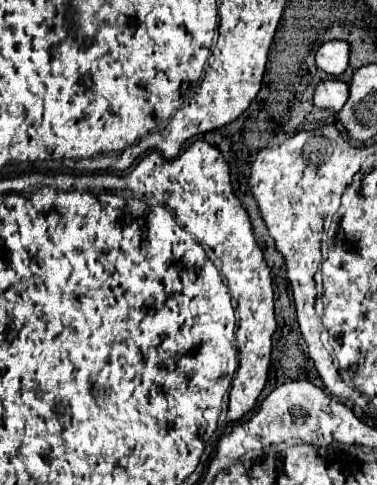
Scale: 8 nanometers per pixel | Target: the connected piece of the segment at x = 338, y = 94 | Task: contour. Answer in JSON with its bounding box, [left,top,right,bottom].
[314,79,348,111]

